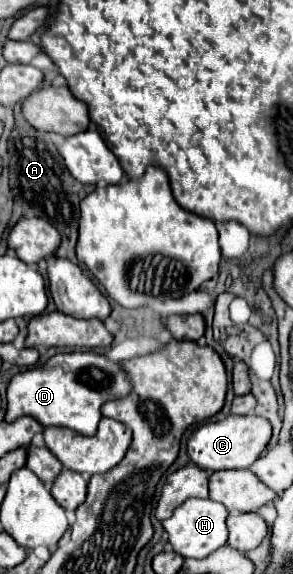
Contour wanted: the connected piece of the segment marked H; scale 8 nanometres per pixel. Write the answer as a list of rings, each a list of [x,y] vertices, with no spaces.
[[[189,498],[185,500],[171,518],[163,520],[163,528],[169,534],[169,542],[177,554],[183,558],[207,558],[211,552],[227,544],[227,508],[209,498]]]

